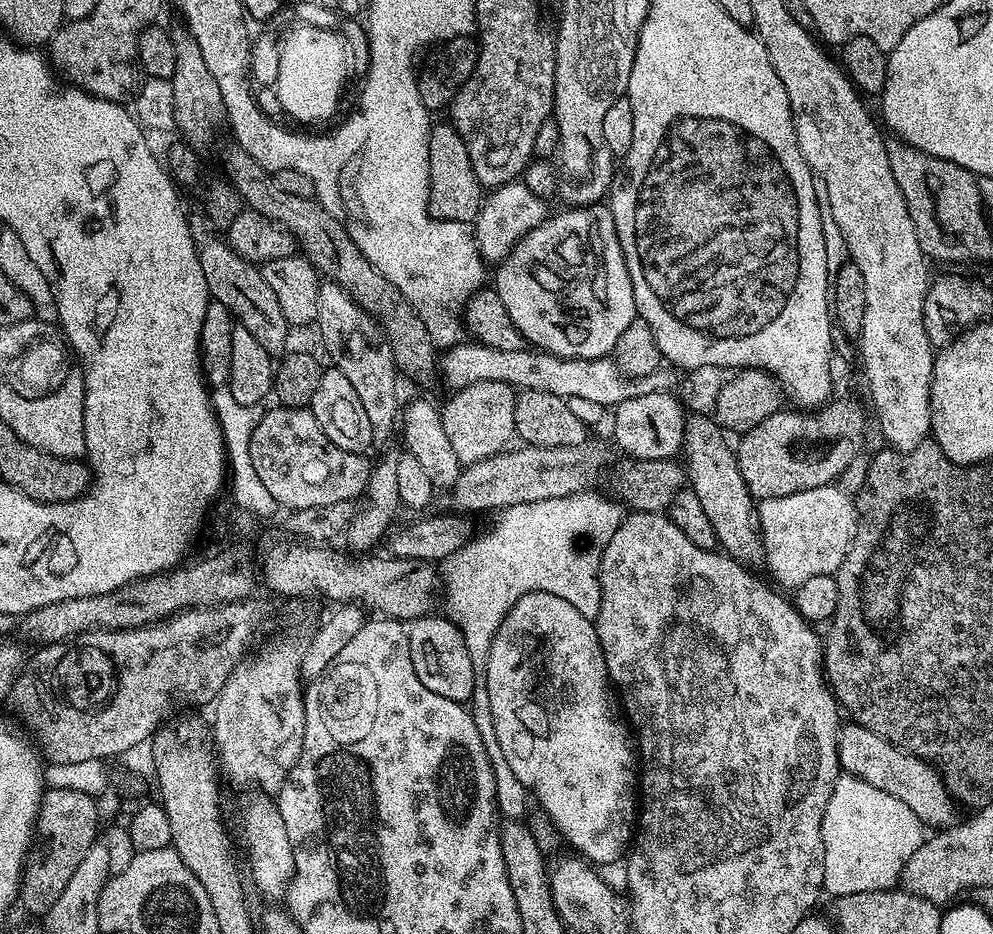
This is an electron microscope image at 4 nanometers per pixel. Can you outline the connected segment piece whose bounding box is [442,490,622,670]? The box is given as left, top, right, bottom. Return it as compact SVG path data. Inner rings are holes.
M589 490L576 492L566 498L546 498L546 502L510 506L497 515L500 517L496 525L485 536L477 535L442 561L442 608L448 619L459 628L476 669L483 669L498 626L502 626L506 614L518 602L518 598L526 594L555 594L570 602L578 614L595 621L600 609L602 554L606 546L610 546L610 538L614 538L614 530L618 530L622 519L621 505L615 499L605 496L599 496L596 490Z

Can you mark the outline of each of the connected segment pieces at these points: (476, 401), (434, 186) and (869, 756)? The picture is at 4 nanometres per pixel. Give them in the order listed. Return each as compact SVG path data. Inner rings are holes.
M474 382L471 386L457 389L452 398L443 405L441 416L446 436L450 439L451 446L458 456L461 465L467 466L485 460L487 457L496 456L503 451L515 435L514 406L516 405L517 391L508 383L504 382Z
M451 122L433 123L428 132L428 149L430 150L430 194L428 195L428 212L433 220L458 222L465 226L471 225L480 212L480 205L486 199L485 189L478 182L478 174L474 174L474 166L470 166L470 154L466 154L466 144Z
M848 722L841 727L838 734L838 758L841 769L847 775L870 782L870 786L878 786L878 790L886 790L886 794L894 794L894 798L906 802L920 823L929 829L943 830L957 823L958 805L946 790L939 772L928 761L905 752L886 738L866 730L861 724Z

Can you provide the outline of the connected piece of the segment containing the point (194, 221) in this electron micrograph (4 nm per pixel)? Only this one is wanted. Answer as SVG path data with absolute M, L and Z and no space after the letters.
M196 210L188 216L190 234L196 243L198 262L206 274L206 286L212 300L222 302L233 314L239 327L250 330L251 336L274 358L285 351L290 325L278 306L274 290L270 290L263 271L246 258L242 258L228 244L227 239L208 221L203 211Z

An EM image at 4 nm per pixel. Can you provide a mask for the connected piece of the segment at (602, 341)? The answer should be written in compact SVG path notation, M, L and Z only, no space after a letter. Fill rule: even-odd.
M607 203L590 204L586 208L572 206L564 211L568 212L560 212L557 216L556 213L549 215L547 220L543 220L538 227L527 232L517 242L514 250L510 250L510 254L506 259L499 261L497 268L500 269L496 272L494 287L498 298L502 298L502 306L506 306L506 314L510 314L514 326L522 333L525 341L531 347L542 352L549 352L555 356L561 356L562 358L578 358L579 360L602 358L615 353L618 338L622 338L622 334L626 331L626 326L630 326L630 322L637 319L634 290L630 282L630 274L626 270L626 258L622 254L622 246L618 242L618 234L614 226L614 214Z

